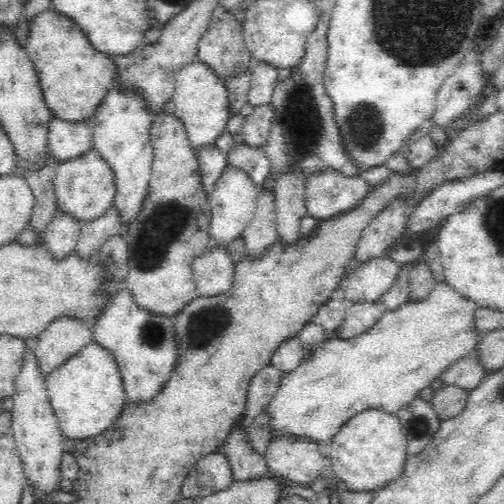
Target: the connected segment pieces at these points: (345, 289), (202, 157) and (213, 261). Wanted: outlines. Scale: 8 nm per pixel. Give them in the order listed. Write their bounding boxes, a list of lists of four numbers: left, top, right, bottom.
[[334,254,398,304],[196,145,226,198],[191,250,234,298]]

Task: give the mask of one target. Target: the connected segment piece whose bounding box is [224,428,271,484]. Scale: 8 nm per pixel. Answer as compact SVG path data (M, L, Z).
M236 428L224 448L229 462L231 484L248 484L270 477L264 458L246 447L245 437Z

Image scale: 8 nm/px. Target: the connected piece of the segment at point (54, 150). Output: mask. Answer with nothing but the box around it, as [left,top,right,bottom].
[49,118,93,164]

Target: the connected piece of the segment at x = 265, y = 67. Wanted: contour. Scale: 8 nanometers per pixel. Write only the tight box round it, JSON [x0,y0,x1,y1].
[247,60,278,107]

